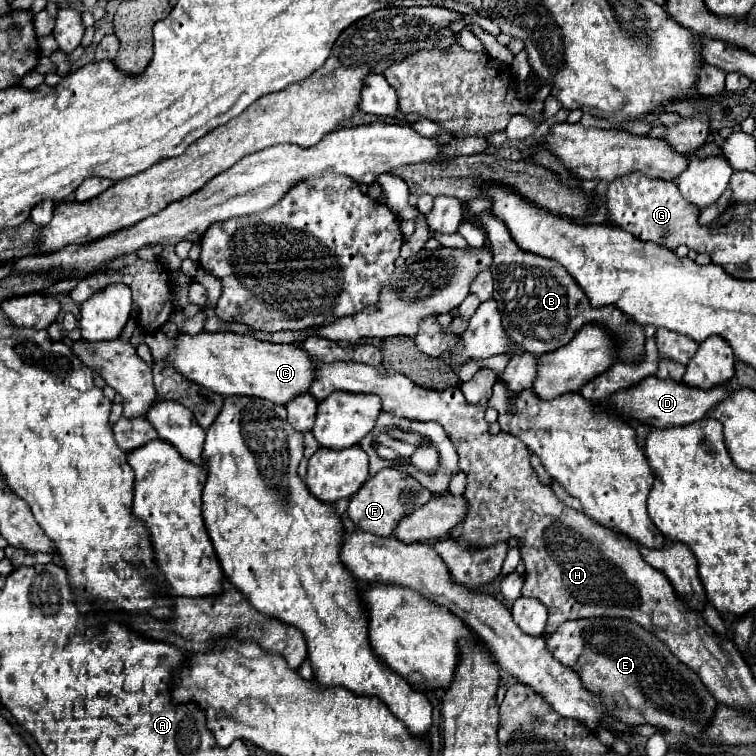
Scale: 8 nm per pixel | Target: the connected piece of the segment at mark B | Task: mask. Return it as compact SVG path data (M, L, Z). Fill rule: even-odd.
M481 212L475 216L475 222L479 222L487 232L487 240L493 250L493 266L491 266L495 280L493 298L499 304L503 326L513 342L523 344L527 352L541 356L571 342L581 326L591 322L601 322L621 340L621 344L623 340L635 340L635 358L643 356L643 342L645 342L643 326L629 320L613 306L593 308L585 292L577 288L577 282L573 280L573 276L569 276L569 272L565 272L565 268L561 268L561 264L521 250L513 242L507 226L499 218L491 216L489 212Z

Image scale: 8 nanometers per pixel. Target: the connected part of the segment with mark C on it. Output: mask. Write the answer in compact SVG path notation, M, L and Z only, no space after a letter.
M163 332L147 334L145 342L153 362L165 362L187 380L221 396L257 396L275 404L287 404L295 394L307 392L313 380L311 356L295 344L261 342L235 332L199 332L195 336L179 332L169 338Z

